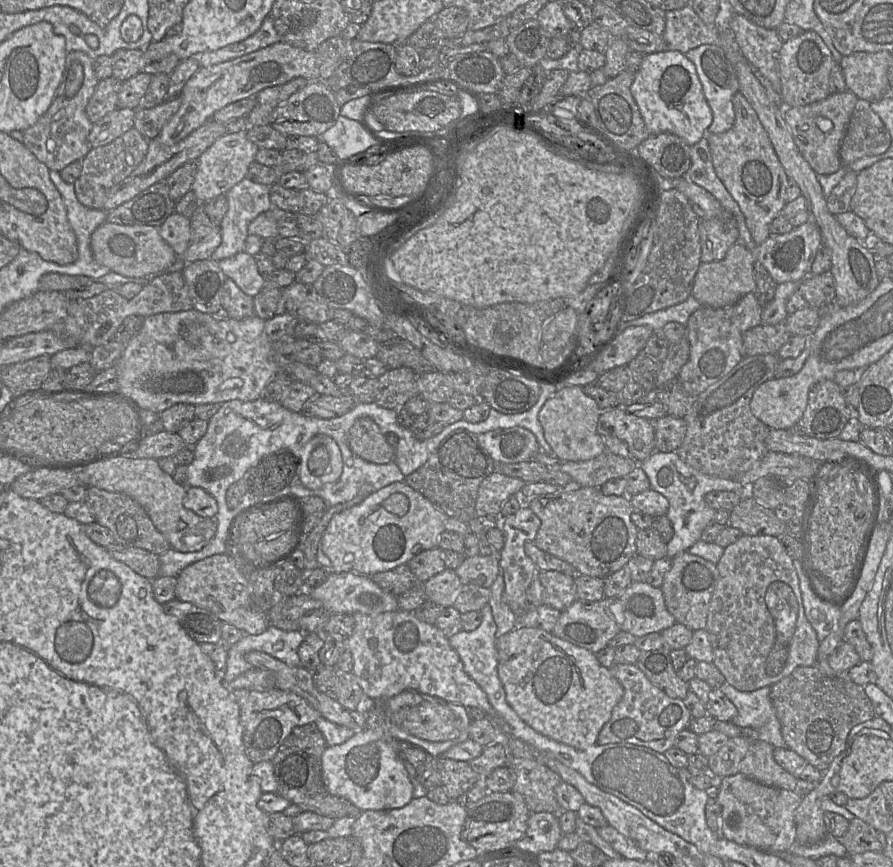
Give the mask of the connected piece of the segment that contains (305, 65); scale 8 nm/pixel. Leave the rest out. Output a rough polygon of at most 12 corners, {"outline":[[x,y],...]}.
{"outline":[[283,41],[200,69],[156,138],[175,144],[228,104],[297,77],[315,51]]}

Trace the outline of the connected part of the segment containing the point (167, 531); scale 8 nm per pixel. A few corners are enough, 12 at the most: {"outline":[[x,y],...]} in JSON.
{"outline":[[122,455],[78,468],[81,485],[122,493],[179,552],[215,536],[185,508],[187,489],[156,459]]}

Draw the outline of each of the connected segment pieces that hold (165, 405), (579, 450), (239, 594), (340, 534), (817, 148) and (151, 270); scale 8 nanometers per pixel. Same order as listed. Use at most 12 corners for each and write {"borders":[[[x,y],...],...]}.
{"borders":[[[148,316],[115,364],[157,414],[257,400],[280,371],[257,316]],[[563,387],[538,419],[554,456],[605,453],[597,403]],[[227,553],[185,567],[175,598],[246,634],[269,627]],[[405,481],[335,514],[330,571],[371,577],[438,547],[448,518]],[[846,90],[784,107],[795,144],[816,174],[841,168],[857,100]],[[107,221],[92,233],[99,264],[128,277],[179,259],[153,226]]]}

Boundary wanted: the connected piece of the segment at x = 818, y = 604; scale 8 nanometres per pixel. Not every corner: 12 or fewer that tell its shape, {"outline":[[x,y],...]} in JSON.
{"outline":[[798,560],[804,613],[819,642],[837,628],[841,608],[819,600]]}

